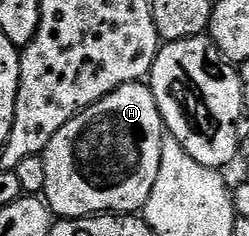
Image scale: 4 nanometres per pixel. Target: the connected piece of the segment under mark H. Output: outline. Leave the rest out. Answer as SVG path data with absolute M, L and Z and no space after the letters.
M147 82L116 87L97 103L91 103L62 125L44 150L46 185L42 198L48 210L60 219L143 212L150 189L158 181L165 134L164 118Z

